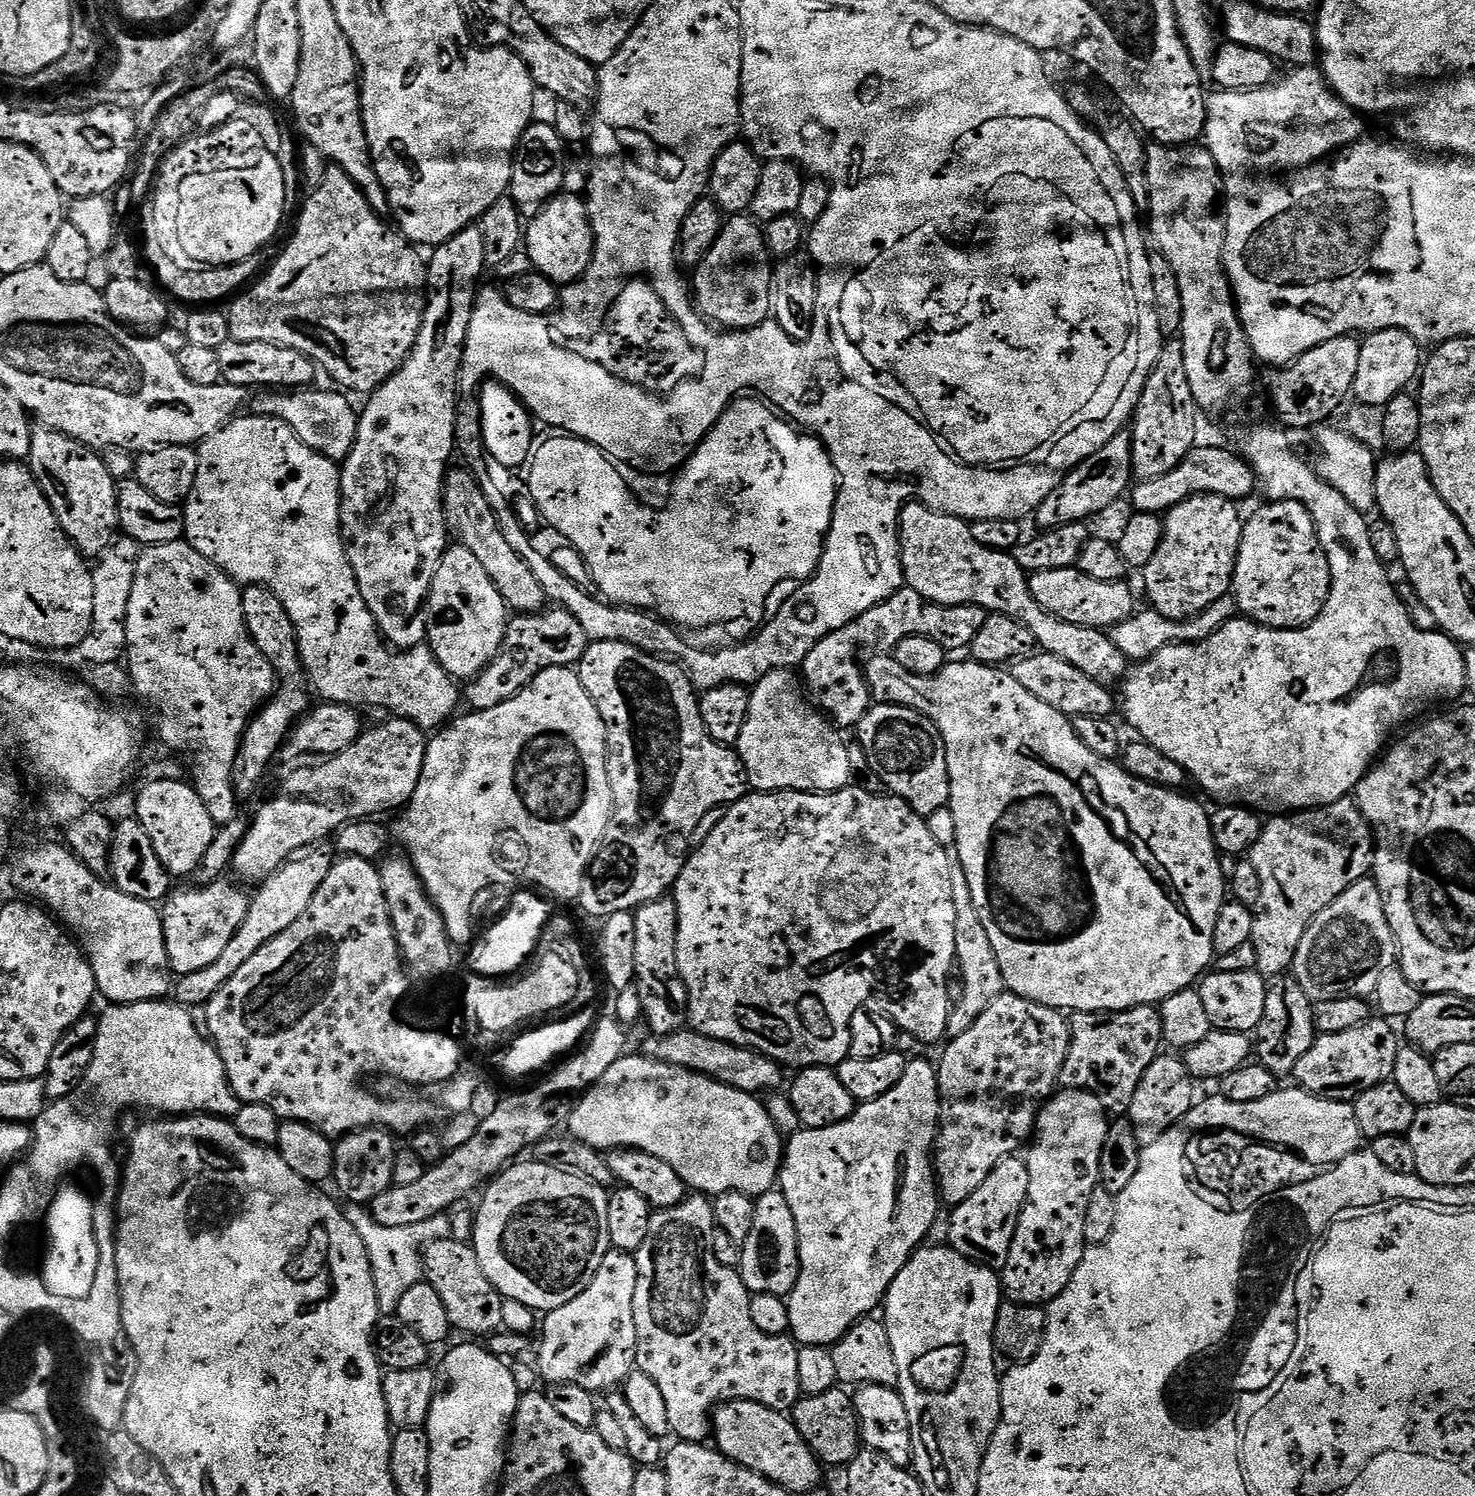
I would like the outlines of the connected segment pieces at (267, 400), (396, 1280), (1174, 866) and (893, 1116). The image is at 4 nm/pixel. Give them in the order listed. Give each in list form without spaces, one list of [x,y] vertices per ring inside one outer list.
[[[288,390],[285,392],[264,392],[251,401],[250,412],[254,416],[269,416],[275,420],[286,422],[310,450],[322,454],[326,458],[343,462],[350,454],[356,442],[360,417],[355,408],[340,392],[312,392],[313,390]]]
[[[451,1215],[426,1218],[418,1226],[378,1226],[372,1224],[363,1229],[364,1245],[370,1258],[370,1270],[374,1274],[374,1290],[378,1298],[381,1317],[395,1316],[398,1302],[402,1302],[410,1286],[424,1280],[424,1249],[435,1240],[453,1239]]]
[[[876,654],[871,659],[872,661],[869,664],[867,661],[863,665],[864,675],[868,681],[869,697],[877,704],[897,704],[903,708],[918,710],[918,714],[922,714],[927,720],[934,722],[940,743],[944,746],[948,777],[950,778],[948,807],[952,809],[954,822],[958,826],[958,838],[956,839],[954,856],[966,874],[966,882],[970,886],[970,898],[974,902],[974,910],[978,910],[978,918],[982,918],[982,926],[986,926],[986,934],[990,937],[990,946],[994,946],[994,954],[998,954],[998,966],[1002,970],[1004,987],[1007,991],[1013,992],[1015,996],[1026,998],[1030,1002],[1038,1002],[1042,1006],[1067,1010],[1069,1013],[1124,1012],[1127,1008],[1136,1008],[1140,1004],[1158,1006],[1163,1000],[1170,998],[1170,994],[1178,994],[1182,990],[1193,987],[1209,971],[1210,965],[1214,960],[1212,950],[1214,946],[1214,922],[1218,922],[1218,914],[1226,903],[1226,872],[1225,869],[1224,872],[1220,869],[1222,857],[1217,852],[1216,843],[1212,837],[1212,822],[1209,809],[1204,809],[1198,801],[1191,800],[1188,796],[1180,796],[1184,794],[1181,794],[1179,791],[1170,788],[1159,788],[1153,784],[1142,782],[1130,775],[1119,763],[1103,760],[1098,758],[1098,754],[1093,754],[1091,750],[1086,750],[1082,738],[1078,738],[1078,734],[1074,730],[1072,720],[1063,716],[1058,710],[1054,710],[1054,706],[1046,706],[1046,702],[1042,702],[1042,698],[1034,698],[1034,694],[1030,694],[1030,690],[1026,690],[1026,686],[1019,684],[1015,675],[1003,667],[991,664],[978,664],[975,660],[968,658],[965,659],[965,664],[945,663],[944,669],[933,676],[919,676],[918,674],[910,674],[910,670],[898,666],[895,655]]]
[[[909,1059],[906,1070],[894,1086],[882,1098],[863,1101],[852,1113],[850,1118],[838,1122],[834,1126],[825,1128],[805,1128],[787,1137],[784,1158],[778,1181],[779,1191],[783,1192],[786,1202],[790,1202],[790,1210],[794,1210],[794,1222],[800,1239],[800,1273],[794,1290],[786,1298],[790,1310],[790,1332],[801,1345],[823,1344],[835,1346],[848,1331],[869,1314],[881,1307],[882,1301],[888,1295],[888,1287],[898,1278],[902,1266],[906,1266],[913,1252],[925,1243],[927,1231],[934,1226],[941,1215],[942,1201],[936,1187],[936,1173],[934,1171],[934,1149],[938,1129],[942,1123],[942,1097],[940,1094],[940,1077],[935,1063],[928,1060]]]

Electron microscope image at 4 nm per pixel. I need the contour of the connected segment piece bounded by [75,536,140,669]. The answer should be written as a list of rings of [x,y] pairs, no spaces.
[[[121,537],[113,543],[110,552],[105,553],[92,571],[94,582],[94,617],[91,618],[91,632],[76,647],[76,667],[78,669],[104,664],[114,664],[125,655],[126,611],[133,590],[136,564],[139,560],[140,546],[135,540]]]

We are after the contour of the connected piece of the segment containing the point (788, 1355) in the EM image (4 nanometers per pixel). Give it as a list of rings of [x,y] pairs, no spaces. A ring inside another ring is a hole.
[[[703,1194],[689,1195],[683,1203],[674,1208],[663,1209],[661,1218],[655,1225],[651,1236],[634,1253],[638,1266],[638,1286],[634,1290],[634,1326],[636,1327],[636,1368],[645,1372],[654,1382],[658,1382],[658,1390],[662,1390],[662,1399],[666,1401],[666,1414],[670,1417],[671,1435],[690,1444],[705,1443],[714,1432],[714,1410],[731,1400],[752,1400],[755,1404],[767,1404],[776,1412],[787,1413],[796,1407],[802,1399],[800,1378],[798,1376],[798,1356],[800,1348],[791,1335],[771,1336],[762,1334],[758,1326],[754,1326],[754,1318],[750,1318],[750,1302],[753,1293],[748,1291],[739,1271],[722,1266],[714,1254],[714,1234],[716,1233],[716,1209],[713,1201]]]

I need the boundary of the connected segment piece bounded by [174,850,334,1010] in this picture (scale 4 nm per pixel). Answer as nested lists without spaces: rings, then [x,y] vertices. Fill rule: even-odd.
[[[320,850],[297,855],[281,866],[270,879],[259,885],[257,892],[260,893],[251,897],[242,926],[234,934],[234,938],[230,938],[230,946],[222,950],[218,962],[206,966],[206,970],[181,976],[175,981],[175,1003],[189,1010],[196,1010],[199,1004],[200,1007],[207,1006],[210,998],[214,998],[214,994],[218,994],[218,990],[222,990],[222,986],[226,986],[226,982],[230,982],[230,978],[234,978],[234,974],[238,974],[238,970],[242,970],[242,966],[246,966],[246,962],[250,962],[250,958],[254,958],[254,954],[258,954],[258,950],[266,946],[266,942],[278,938],[282,930],[290,930],[290,926],[294,926],[294,922],[302,918],[306,906],[310,906],[310,898],[318,894],[318,886],[322,886],[326,874],[330,874],[334,863],[333,857],[323,856],[316,851]]]

